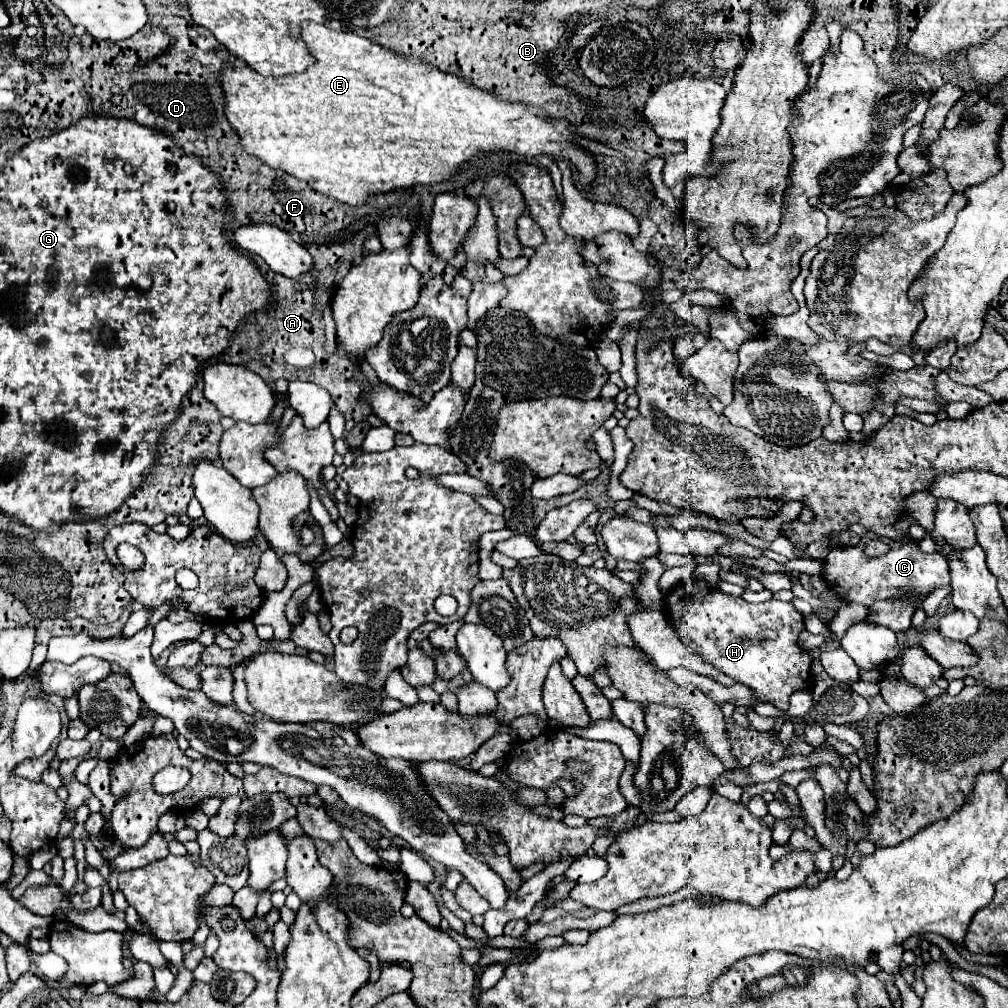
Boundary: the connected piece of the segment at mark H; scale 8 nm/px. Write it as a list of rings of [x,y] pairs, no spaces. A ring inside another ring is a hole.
[[[683,583],[667,595],[667,609],[673,627],[687,649],[699,653],[705,663],[711,663],[735,683],[749,687],[755,701],[771,703],[777,709],[787,711],[789,697],[811,687],[809,673],[813,659],[797,645],[799,633],[805,631],[805,623],[791,603],[769,599],[755,605],[715,587]]]

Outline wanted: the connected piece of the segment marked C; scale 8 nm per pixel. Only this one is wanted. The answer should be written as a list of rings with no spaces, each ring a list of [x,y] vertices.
[[[869,537],[863,539],[855,547],[835,547],[823,565],[823,579],[827,585],[843,599],[853,601],[863,607],[873,605],[881,599],[899,599],[905,591],[915,591],[923,597],[927,597],[933,589],[941,585],[949,585],[949,563],[941,553],[921,553],[917,543],[897,543],[891,539],[885,539],[885,543],[891,547],[885,555],[879,557],[879,561],[869,561],[865,555],[865,545]]]

